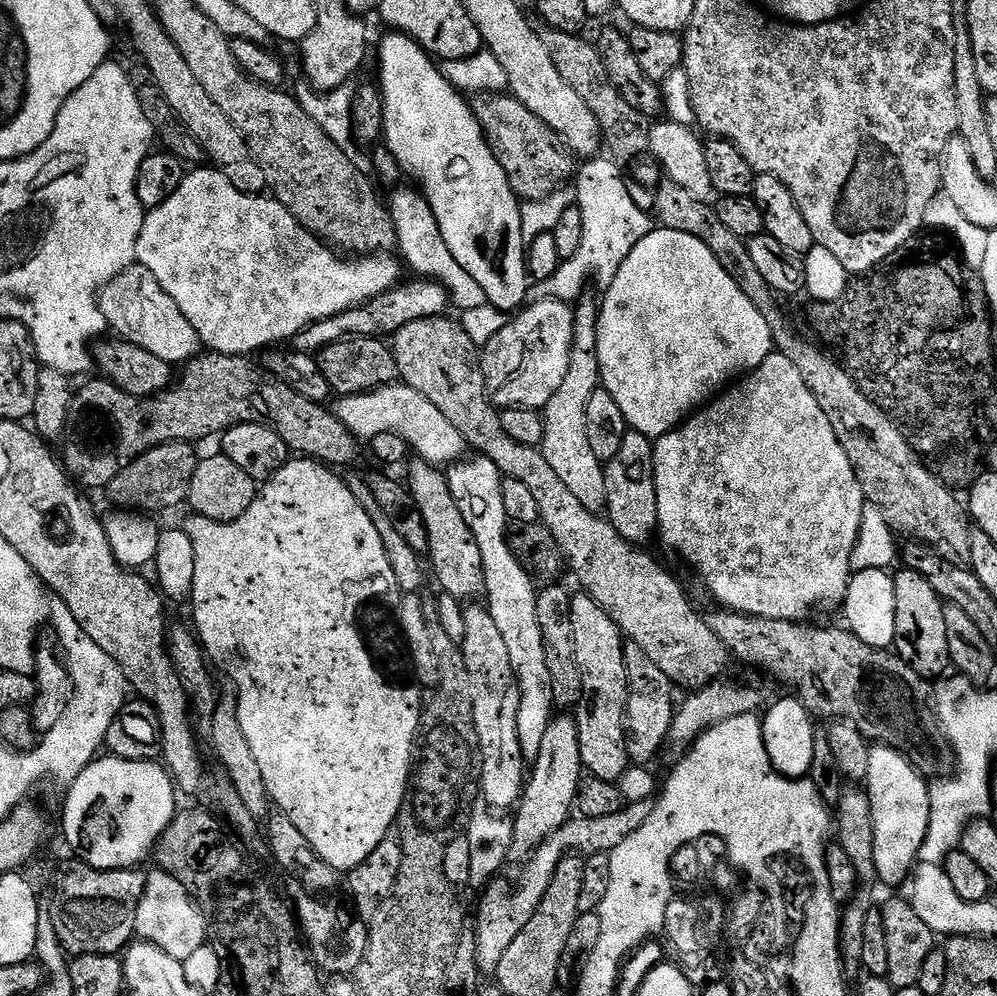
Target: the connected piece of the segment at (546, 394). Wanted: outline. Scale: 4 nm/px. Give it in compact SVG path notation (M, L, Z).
M546 300L529 303L523 310L517 311L498 334L490 338L488 344L482 348L482 363L486 390L497 409L542 410L550 402L550 398L558 394L558 386L562 386L562 381L566 379L566 370L570 370L575 317L573 305L566 301Z

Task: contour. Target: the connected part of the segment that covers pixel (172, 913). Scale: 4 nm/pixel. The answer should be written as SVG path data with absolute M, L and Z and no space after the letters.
M152 870L148 872L146 890L139 902L135 920L136 936L165 950L175 960L183 961L194 954L194 950L205 947L210 936L208 921L204 912L190 893L171 876L169 872Z

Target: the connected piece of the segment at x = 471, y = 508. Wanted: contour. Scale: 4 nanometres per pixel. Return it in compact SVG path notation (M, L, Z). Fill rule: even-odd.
M476 454L473 457L473 460L457 460L447 469L446 475L450 494L454 494L454 502L458 502L458 510L462 518L466 518L466 526L474 530L474 538L482 554L486 607L510 653L510 666L516 675L516 685L520 687L518 736L525 761L532 762L542 750L542 737L554 719L552 683L548 681L546 670L542 626L538 626L538 588L508 545L510 521L506 505L502 503L504 480L498 466L494 466L494 462L485 456Z

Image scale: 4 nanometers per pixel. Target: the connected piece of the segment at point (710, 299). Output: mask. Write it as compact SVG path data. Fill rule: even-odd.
M653 227L630 250L603 296L604 301L598 304L600 321L596 327L602 387L614 394L614 402L622 409L629 429L649 438L659 438L680 427L721 389L753 372L774 351L766 318L742 294L736 278L698 238L678 230Z

